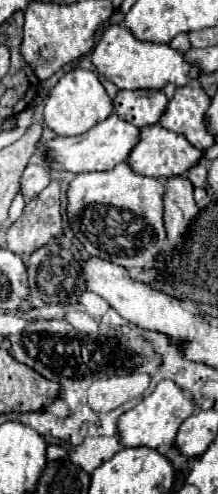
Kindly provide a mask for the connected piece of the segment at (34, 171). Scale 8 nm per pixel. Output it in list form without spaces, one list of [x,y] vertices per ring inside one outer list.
[[[29,164],[21,176],[21,192],[23,192],[25,200],[31,200],[33,196],[37,196],[49,184],[49,180],[51,180],[51,176],[49,176],[47,166]]]

